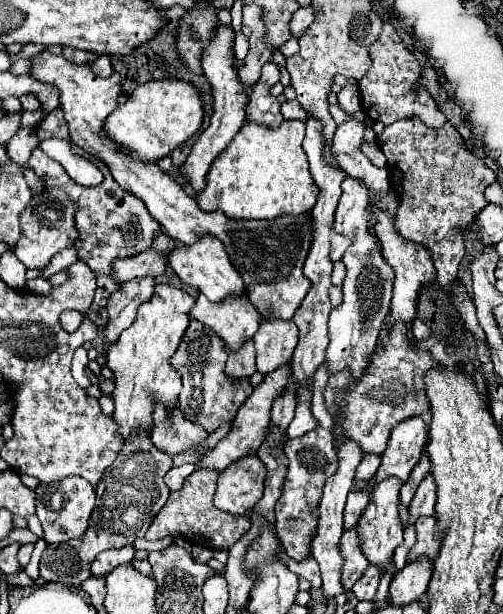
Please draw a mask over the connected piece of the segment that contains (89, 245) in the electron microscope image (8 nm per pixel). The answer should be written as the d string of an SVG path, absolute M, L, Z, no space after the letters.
M34 147L32 155L28 159L30 169L42 179L44 189L64 189L66 195L76 205L74 219L76 219L78 241L74 243L74 247L78 251L78 259L84 261L96 273L96 279L98 279L94 303L86 315L96 325L104 325L104 321L108 321L106 313L104 313L104 305L106 305L110 293L114 293L118 289L118 283L110 279L112 261L116 257L130 257L130 255L146 251L152 243L152 233L156 233L156 229L160 225L156 225L156 221L152 221L152 217L148 217L148 209L144 209L142 201L136 201L136 197L132 197L130 193L124 193L120 189L120 185L116 185L116 181L110 175L106 165L100 165L100 161L92 161L92 163L98 165L98 169L104 175L104 181L96 187L84 187L84 185L78 185L66 173L66 169L52 157L48 157L40 147Z

